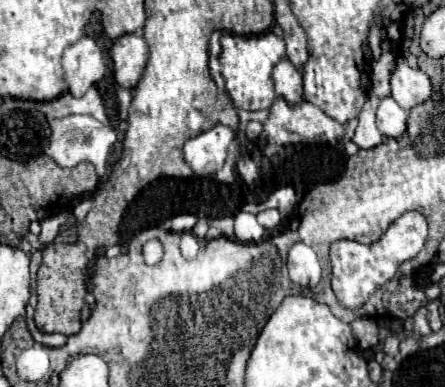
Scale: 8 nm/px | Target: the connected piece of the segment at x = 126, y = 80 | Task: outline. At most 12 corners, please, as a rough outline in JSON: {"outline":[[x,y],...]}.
{"outline":[[124,34],[110,48],[114,78],[134,88],[148,62],[140,34]]}

